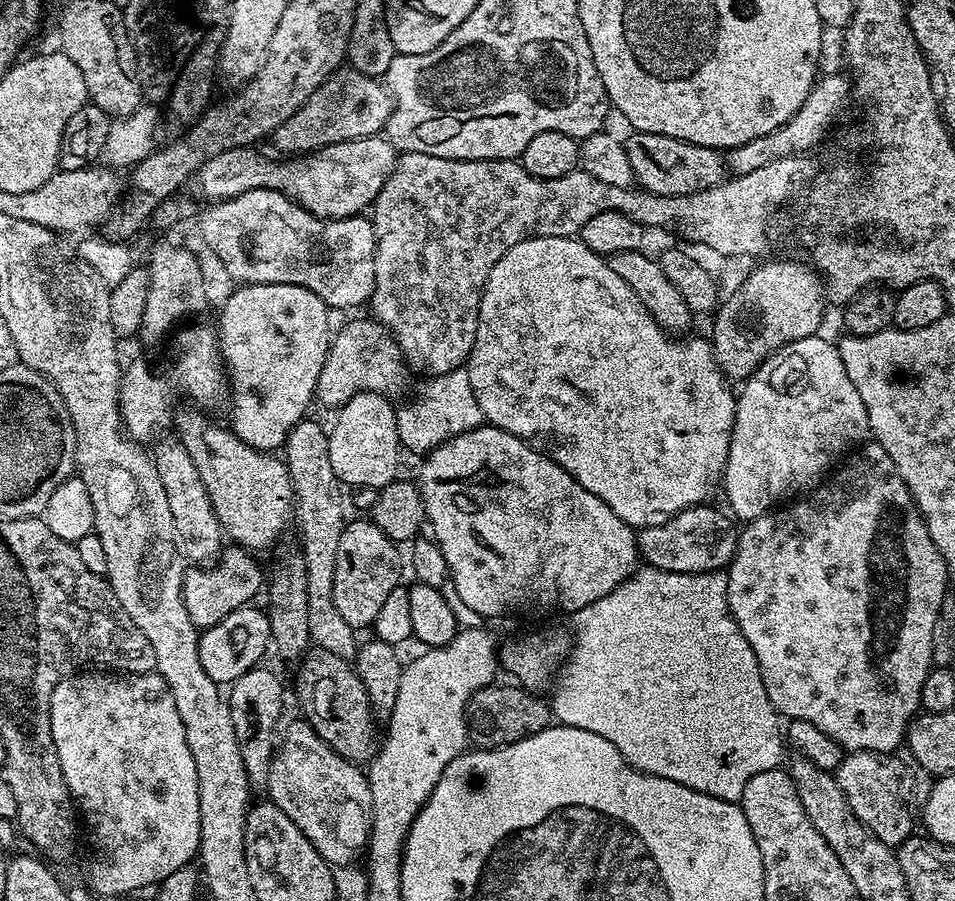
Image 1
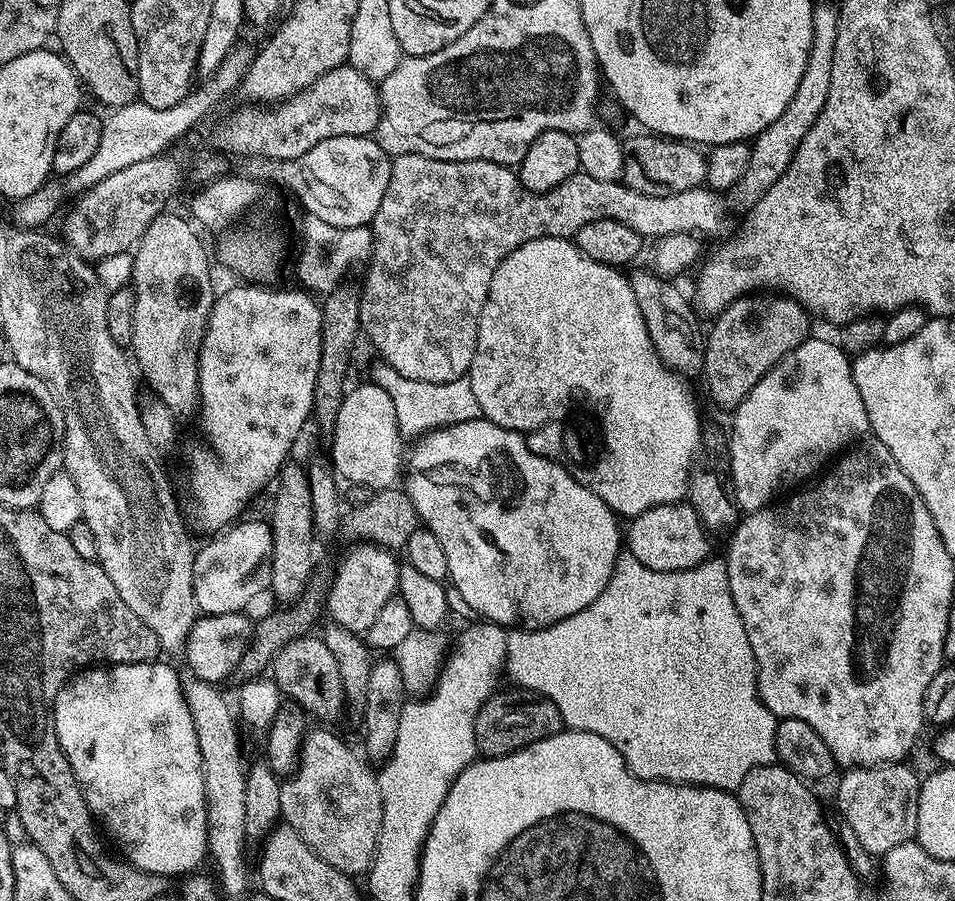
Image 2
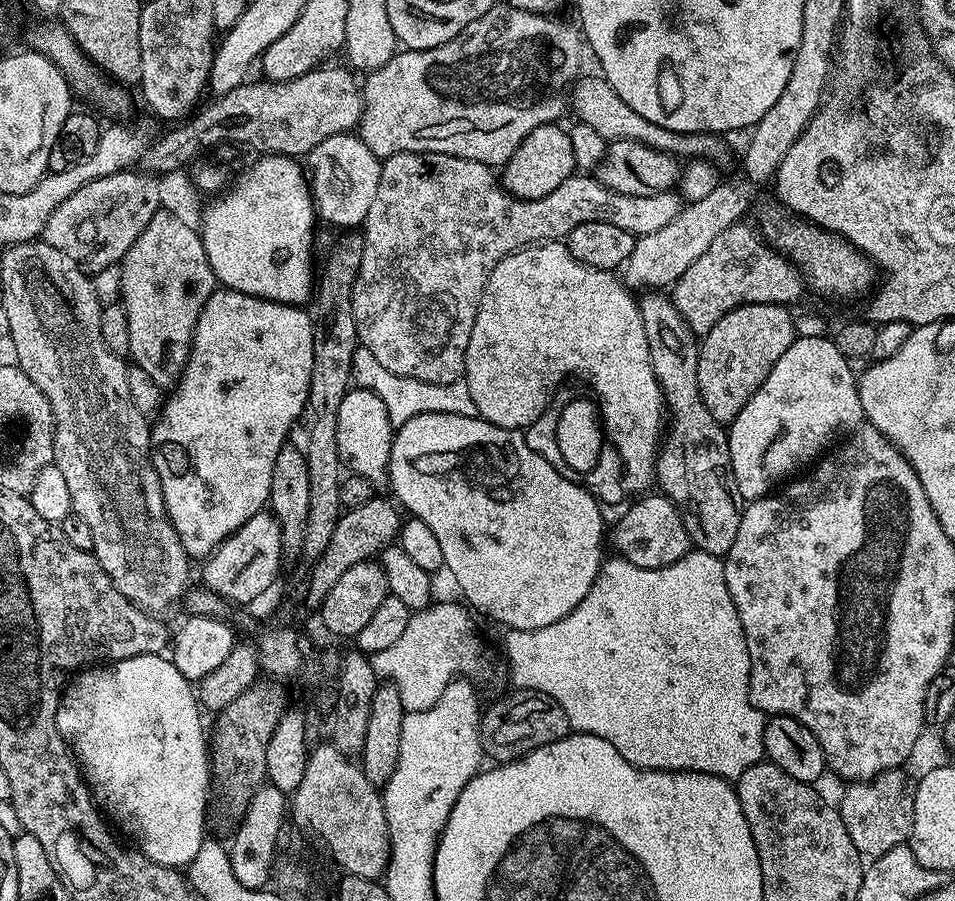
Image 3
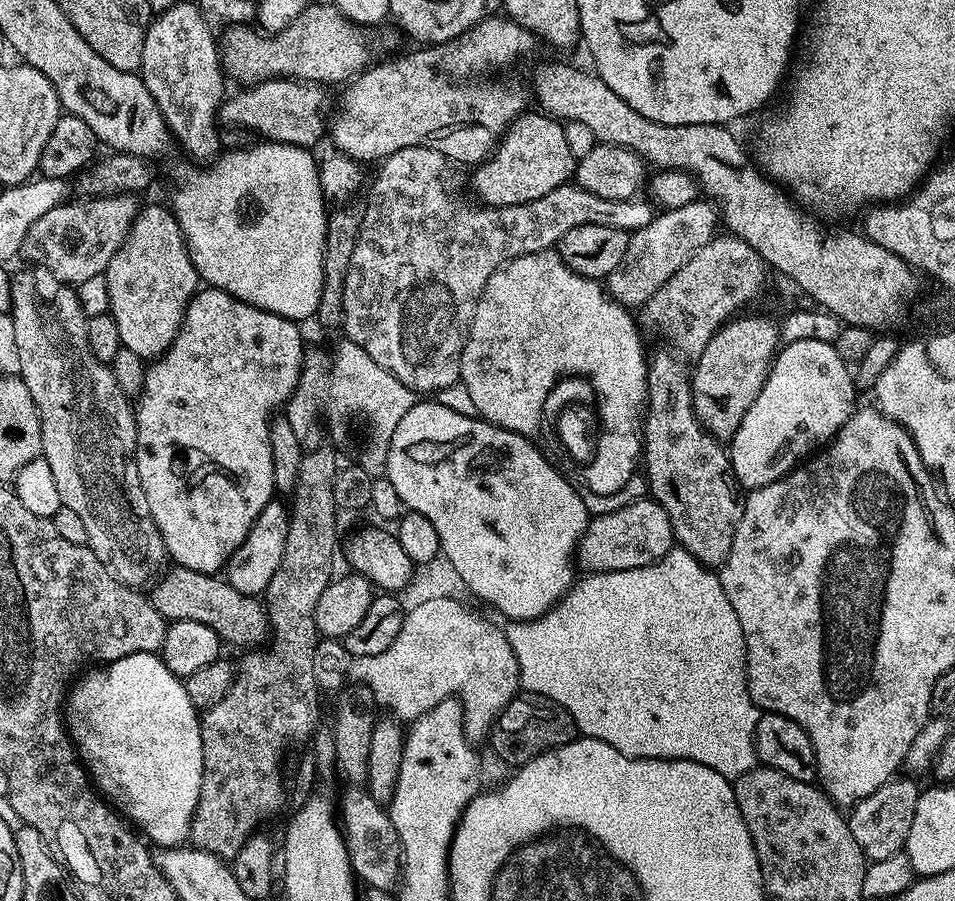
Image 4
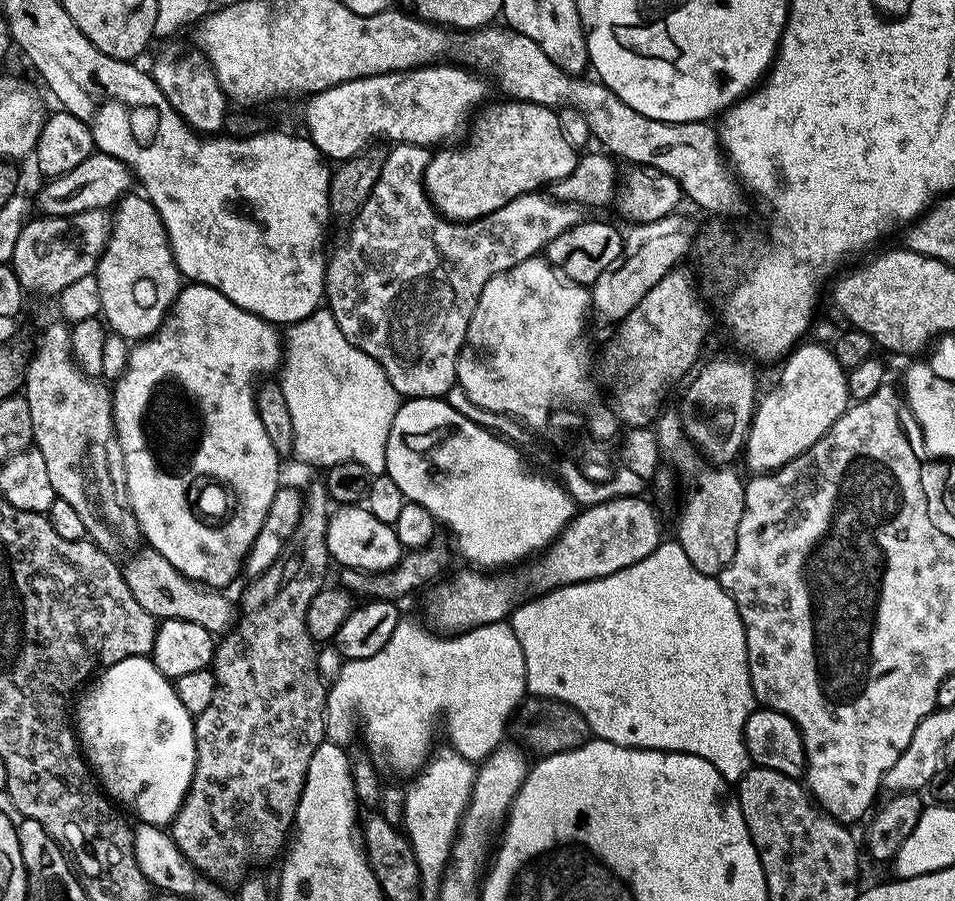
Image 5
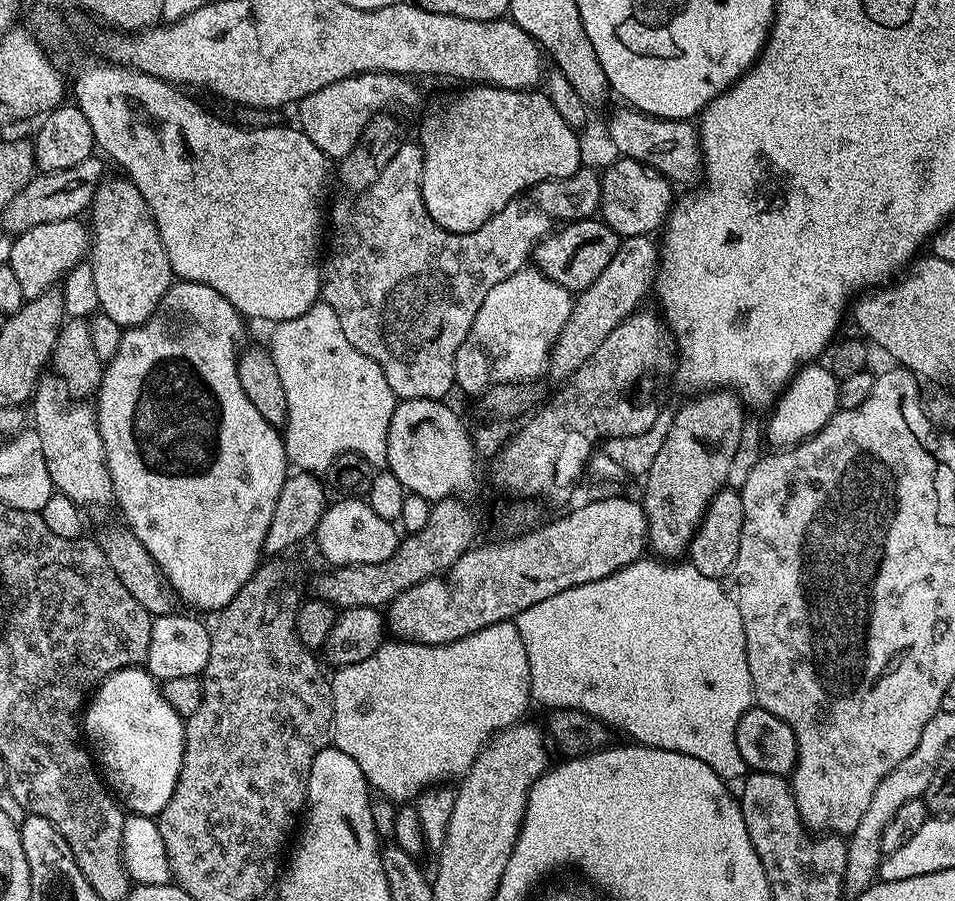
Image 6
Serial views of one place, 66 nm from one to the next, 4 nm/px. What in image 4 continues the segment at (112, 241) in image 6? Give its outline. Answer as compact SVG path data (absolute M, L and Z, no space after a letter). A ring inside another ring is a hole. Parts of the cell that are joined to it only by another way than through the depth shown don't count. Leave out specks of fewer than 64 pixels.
M141 207L130 226L128 236L122 242L122 246L118 246L114 258L110 258L103 275L106 278L106 288L110 290L108 312L114 318L114 322L118 322L118 338L121 345L134 350L134 354L138 354L146 362L155 360L174 342L184 321L188 303L192 301L202 284L188 253L182 230L171 211L167 207Z

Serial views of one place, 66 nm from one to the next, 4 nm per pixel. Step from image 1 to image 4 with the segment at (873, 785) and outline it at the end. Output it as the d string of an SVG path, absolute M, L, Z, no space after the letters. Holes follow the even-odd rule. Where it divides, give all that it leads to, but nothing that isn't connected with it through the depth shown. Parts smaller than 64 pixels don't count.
M900 779L887 780L878 786L878 790L874 790L874 794L851 805L847 813L850 834L854 834L854 842L858 842L865 861L876 861L903 853L906 838L910 838L910 825L914 822L914 810L918 810L922 788L912 780Z

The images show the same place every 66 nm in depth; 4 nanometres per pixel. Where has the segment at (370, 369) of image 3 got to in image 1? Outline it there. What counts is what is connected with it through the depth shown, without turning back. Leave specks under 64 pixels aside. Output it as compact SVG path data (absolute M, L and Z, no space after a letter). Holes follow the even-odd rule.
M467 367L455 368L444 376L433 376L427 382L428 388L422 389L416 400L410 401L396 413L397 438L407 451L409 448L419 454L432 452L439 444L485 423L482 406L478 406L478 398L474 398L474 386L470 386Z

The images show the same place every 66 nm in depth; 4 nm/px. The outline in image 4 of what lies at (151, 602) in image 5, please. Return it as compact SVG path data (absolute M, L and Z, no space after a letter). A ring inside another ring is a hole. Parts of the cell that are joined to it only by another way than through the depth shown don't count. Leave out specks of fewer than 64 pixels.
M179 566L173 569L168 577L157 579L150 592L154 610L158 610L165 621L202 622L202 626L210 626L225 645L233 644L239 650L256 650L269 643L268 613L257 597L242 595L228 584L227 579L216 574Z

